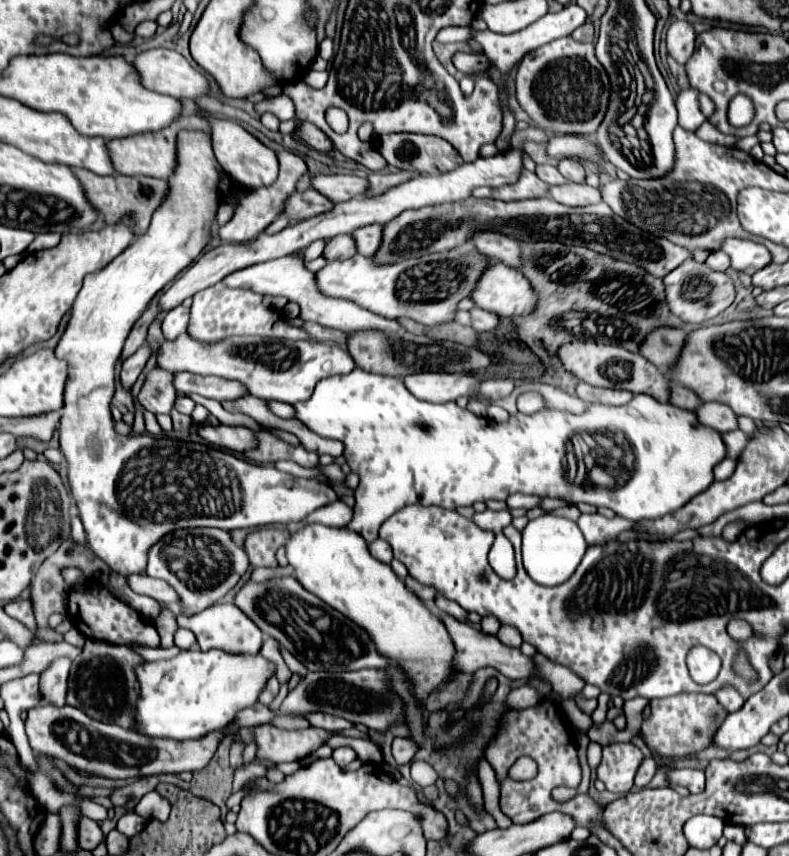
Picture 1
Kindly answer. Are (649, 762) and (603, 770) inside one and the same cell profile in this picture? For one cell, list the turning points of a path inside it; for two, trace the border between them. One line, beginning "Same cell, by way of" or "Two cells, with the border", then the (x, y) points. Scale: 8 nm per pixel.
Two cells, with the border (634, 789), (633, 783), (635, 782), (635, 777), (638, 773), (638, 768), (640, 768), (640, 764), (644, 761), (644, 754)

